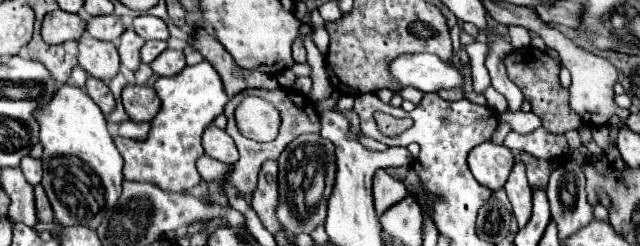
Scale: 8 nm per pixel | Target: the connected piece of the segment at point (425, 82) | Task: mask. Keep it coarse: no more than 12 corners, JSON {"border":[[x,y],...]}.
{"border":[[430,53],[390,65],[402,87],[464,89],[466,71]]}

